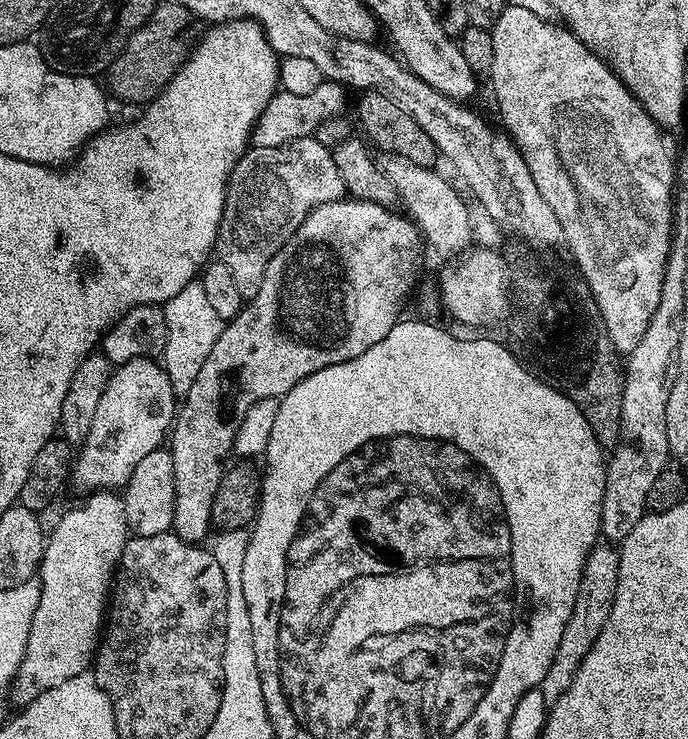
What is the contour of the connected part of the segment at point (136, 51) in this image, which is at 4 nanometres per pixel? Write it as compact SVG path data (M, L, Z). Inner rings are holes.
M174 2L157 3L147 22L129 36L124 49L107 69L107 87L110 92L112 87L111 95L116 95L120 100L129 100L132 104L140 104L139 106L147 105L149 100L154 99L167 86L182 63L180 43L188 32L188 20L190 21L190 14L182 6Z

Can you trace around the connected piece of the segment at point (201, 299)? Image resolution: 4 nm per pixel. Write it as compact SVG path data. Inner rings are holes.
M198 280L192 281L186 287L183 287L174 298L163 305L163 309L167 324L167 342L165 342L162 351L162 358L164 358L164 360L162 359L162 367L170 378L172 388L177 394L183 394L188 392L194 384L197 371L202 370L202 365L206 362L207 355L213 350L214 343L219 338L216 332L222 332L225 321L216 320L219 315L216 313L214 306L211 306L210 302L207 301L206 292Z

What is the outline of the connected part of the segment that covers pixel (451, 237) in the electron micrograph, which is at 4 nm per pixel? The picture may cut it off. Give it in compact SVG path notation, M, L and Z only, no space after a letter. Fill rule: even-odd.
M388 156L385 161L382 167L392 182L393 191L399 199L400 196L404 199L404 210L412 223L420 229L423 239L427 243L429 240L434 247L444 252L463 253L474 240L473 213L468 204L464 205L455 186L446 177L439 176L435 167L418 166L414 162L406 162L406 158L401 156Z

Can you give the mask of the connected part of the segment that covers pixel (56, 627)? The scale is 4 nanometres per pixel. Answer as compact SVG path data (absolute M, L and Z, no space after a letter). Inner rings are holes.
M101 490L85 500L88 501L81 508L70 509L47 537L44 556L38 569L40 601L34 613L33 625L30 626L25 654L10 685L10 700L16 706L34 702L38 694L54 686L62 686L62 682L73 680L78 674L89 671L93 663L102 635L102 625L106 620L106 597L114 583L116 565L120 562L120 555L130 539L130 533L124 517L123 499L115 491Z

